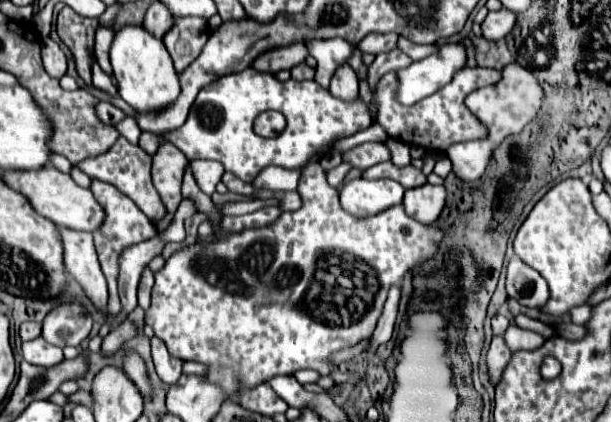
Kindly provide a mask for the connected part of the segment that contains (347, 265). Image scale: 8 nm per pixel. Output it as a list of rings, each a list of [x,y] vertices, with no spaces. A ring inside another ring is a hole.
[[[312,163],[308,167],[304,167],[302,171],[302,177],[300,177],[300,185],[298,185],[298,193],[302,197],[302,207],[294,213],[282,213],[280,219],[276,223],[272,223],[270,227],[260,227],[260,229],[246,229],[242,233],[234,233],[230,235],[228,239],[222,239],[222,241],[216,241],[212,239],[210,243],[200,239],[196,245],[190,245],[190,247],[184,247],[180,249],[178,253],[174,253],[166,265],[156,273],[156,283],[154,283],[154,289],[152,289],[152,305],[150,309],[146,311],[146,323],[154,329],[154,333],[166,343],[168,351],[174,355],[174,357],[180,357],[182,361],[200,361],[200,363],[206,363],[210,367],[206,379],[212,381],[212,383],[218,383],[230,397],[236,395],[238,391],[238,381],[244,385],[244,387],[254,387],[258,383],[264,383],[276,375],[294,375],[296,371],[302,371],[302,369],[314,369],[318,371],[320,375],[328,375],[330,373],[330,359],[334,353],[342,351],[342,349],[348,349],[348,347],[354,347],[358,345],[360,341],[368,339],[374,329],[376,329],[376,323],[382,315],[382,307],[386,303],[386,297],[388,297],[388,291],[392,285],[402,285],[404,281],[404,275],[408,271],[412,271],[414,267],[420,267],[422,263],[430,261],[436,251],[438,251],[438,243],[442,241],[442,229],[436,227],[436,225],[424,225],[424,223],[436,223],[438,217],[442,215],[442,209],[446,207],[446,189],[444,185],[422,185],[422,187],[414,187],[414,189],[408,189],[404,193],[404,201],[402,205],[396,205],[396,207],[388,207],[376,215],[370,215],[368,219],[354,219],[354,215],[348,215],[342,207],[340,207],[340,201],[338,201],[338,189],[334,189],[332,185],[328,185],[326,181],[326,173],[322,167],[318,167],[318,163]],[[362,267],[364,267],[364,293],[362,289],[358,291],[356,287],[362,287]],[[328,293],[338,293],[338,295],[350,295],[352,301],[326,301],[326,295]]]

